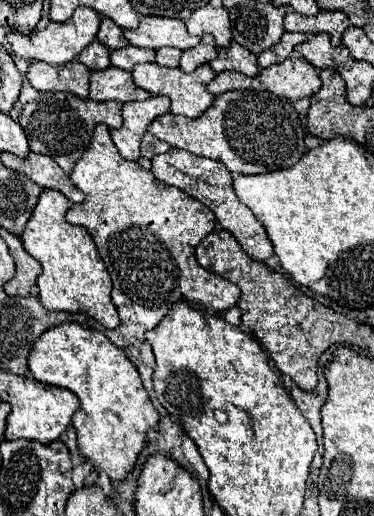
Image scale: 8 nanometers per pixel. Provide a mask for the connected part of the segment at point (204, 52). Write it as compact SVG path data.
M204 34L202 36L202 42L186 52L182 52L182 58L180 58L180 68L184 72L194 72L198 66L202 64L208 64L210 60L214 60L214 56L218 56L218 46L214 42L214 36L210 34Z

